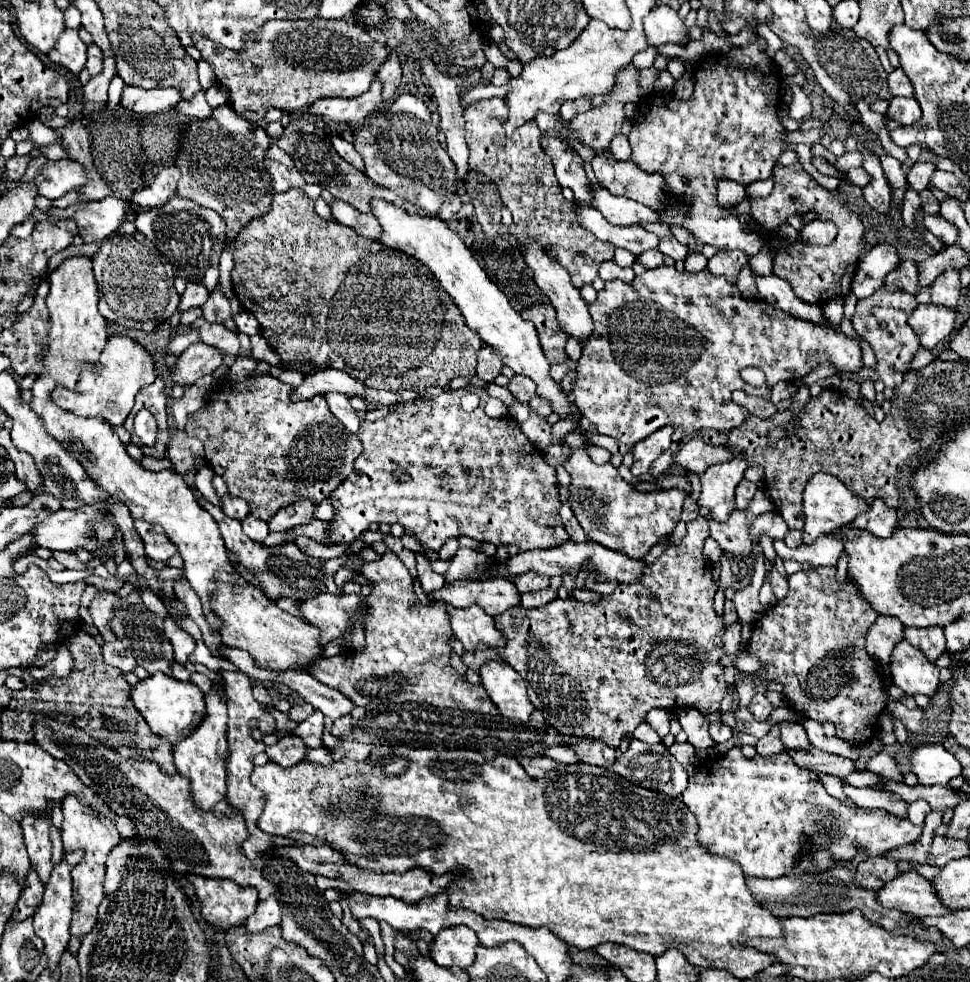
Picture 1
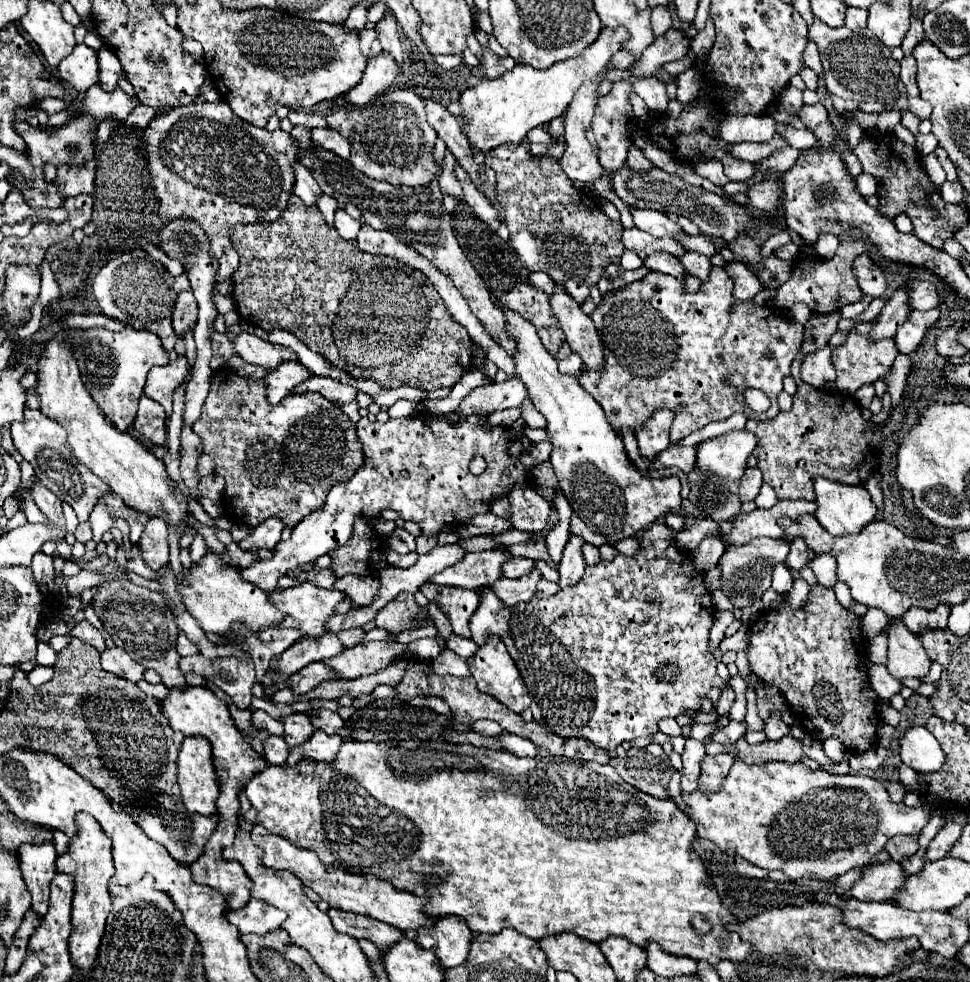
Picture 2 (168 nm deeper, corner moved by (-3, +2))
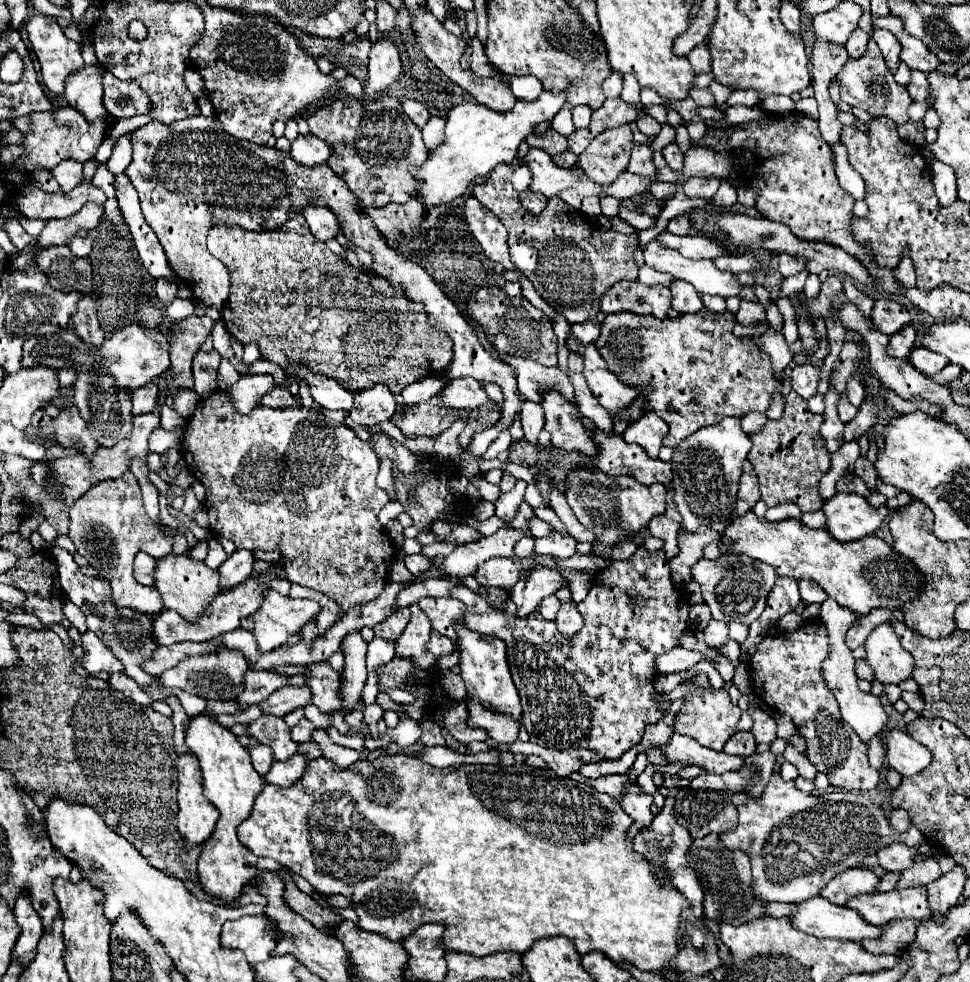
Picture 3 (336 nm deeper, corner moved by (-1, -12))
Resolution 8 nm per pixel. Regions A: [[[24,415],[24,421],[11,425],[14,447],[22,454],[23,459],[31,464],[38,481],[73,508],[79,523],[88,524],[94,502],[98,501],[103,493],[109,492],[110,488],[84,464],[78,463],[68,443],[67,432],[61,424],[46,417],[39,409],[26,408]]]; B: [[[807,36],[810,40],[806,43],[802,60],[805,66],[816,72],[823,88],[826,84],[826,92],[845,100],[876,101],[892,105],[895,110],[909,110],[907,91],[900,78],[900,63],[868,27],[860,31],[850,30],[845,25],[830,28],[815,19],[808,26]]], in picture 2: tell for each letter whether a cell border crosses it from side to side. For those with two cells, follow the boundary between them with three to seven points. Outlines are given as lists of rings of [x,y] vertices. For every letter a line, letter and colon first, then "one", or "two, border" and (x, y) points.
A: one
B: two, border (810, 40), (817, 45), (819, 51), (819, 58), (824, 71), (821, 81)

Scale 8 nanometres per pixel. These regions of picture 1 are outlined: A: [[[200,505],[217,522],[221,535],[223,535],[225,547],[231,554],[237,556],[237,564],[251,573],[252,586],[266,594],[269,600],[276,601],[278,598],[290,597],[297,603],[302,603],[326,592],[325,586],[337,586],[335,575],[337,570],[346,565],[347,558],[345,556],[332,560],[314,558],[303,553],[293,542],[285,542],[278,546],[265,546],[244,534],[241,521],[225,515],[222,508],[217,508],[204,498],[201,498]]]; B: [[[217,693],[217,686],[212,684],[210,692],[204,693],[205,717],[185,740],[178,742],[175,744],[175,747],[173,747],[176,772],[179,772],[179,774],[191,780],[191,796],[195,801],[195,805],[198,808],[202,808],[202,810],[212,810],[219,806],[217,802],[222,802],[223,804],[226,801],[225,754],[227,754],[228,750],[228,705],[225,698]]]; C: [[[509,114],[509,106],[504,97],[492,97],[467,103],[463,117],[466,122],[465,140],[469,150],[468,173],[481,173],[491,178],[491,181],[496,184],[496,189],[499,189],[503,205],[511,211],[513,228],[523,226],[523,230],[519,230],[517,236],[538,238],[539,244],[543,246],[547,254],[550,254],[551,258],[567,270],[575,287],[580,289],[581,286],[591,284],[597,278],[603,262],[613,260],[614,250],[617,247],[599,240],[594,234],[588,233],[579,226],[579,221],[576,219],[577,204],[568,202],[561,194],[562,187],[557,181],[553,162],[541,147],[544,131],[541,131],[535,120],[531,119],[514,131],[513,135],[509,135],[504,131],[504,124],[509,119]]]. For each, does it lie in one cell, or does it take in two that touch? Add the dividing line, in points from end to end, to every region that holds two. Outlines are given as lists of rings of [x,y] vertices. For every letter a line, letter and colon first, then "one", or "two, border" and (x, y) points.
A: one
B: one
C: one

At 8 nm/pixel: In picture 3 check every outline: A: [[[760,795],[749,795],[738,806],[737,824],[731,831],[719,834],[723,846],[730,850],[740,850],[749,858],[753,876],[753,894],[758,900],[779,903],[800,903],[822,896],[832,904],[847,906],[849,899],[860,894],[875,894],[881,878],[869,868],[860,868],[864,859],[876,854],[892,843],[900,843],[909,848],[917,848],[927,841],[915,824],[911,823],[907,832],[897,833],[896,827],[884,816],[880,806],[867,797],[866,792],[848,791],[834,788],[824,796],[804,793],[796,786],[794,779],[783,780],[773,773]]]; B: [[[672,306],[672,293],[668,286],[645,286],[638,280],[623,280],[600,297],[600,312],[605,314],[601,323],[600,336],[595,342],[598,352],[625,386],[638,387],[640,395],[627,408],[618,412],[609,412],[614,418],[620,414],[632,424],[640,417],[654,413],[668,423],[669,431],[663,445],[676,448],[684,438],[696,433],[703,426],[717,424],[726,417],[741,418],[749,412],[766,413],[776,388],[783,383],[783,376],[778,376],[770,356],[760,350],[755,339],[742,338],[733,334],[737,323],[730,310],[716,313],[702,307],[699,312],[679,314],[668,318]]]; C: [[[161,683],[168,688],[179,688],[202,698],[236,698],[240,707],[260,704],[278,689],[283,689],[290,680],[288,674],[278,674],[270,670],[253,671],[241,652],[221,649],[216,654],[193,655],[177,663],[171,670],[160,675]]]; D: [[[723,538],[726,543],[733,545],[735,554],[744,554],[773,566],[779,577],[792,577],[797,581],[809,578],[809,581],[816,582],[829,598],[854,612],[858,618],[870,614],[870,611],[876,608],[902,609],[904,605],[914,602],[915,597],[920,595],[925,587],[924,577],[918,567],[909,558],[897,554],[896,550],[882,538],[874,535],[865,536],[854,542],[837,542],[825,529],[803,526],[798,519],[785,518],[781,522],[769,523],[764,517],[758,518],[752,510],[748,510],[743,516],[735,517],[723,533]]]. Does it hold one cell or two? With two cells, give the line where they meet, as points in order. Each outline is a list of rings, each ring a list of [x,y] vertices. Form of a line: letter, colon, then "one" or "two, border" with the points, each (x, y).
A: two, border (859, 867), (845, 869), (838, 873), (819, 891), (820, 895)
B: two, border (606, 315), (626, 310), (649, 314), (660, 319), (667, 317)
C: two, border (249, 669), (243, 678), (243, 689), (236, 698)
D: one

